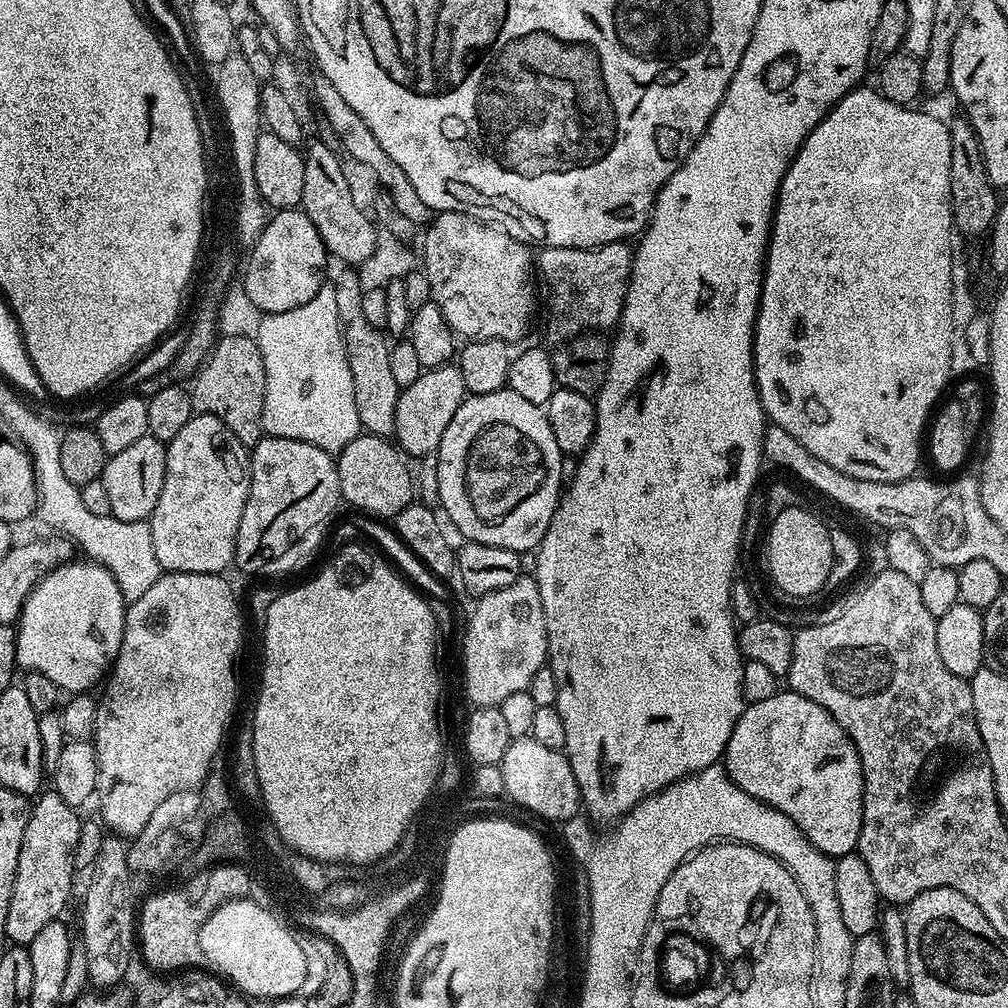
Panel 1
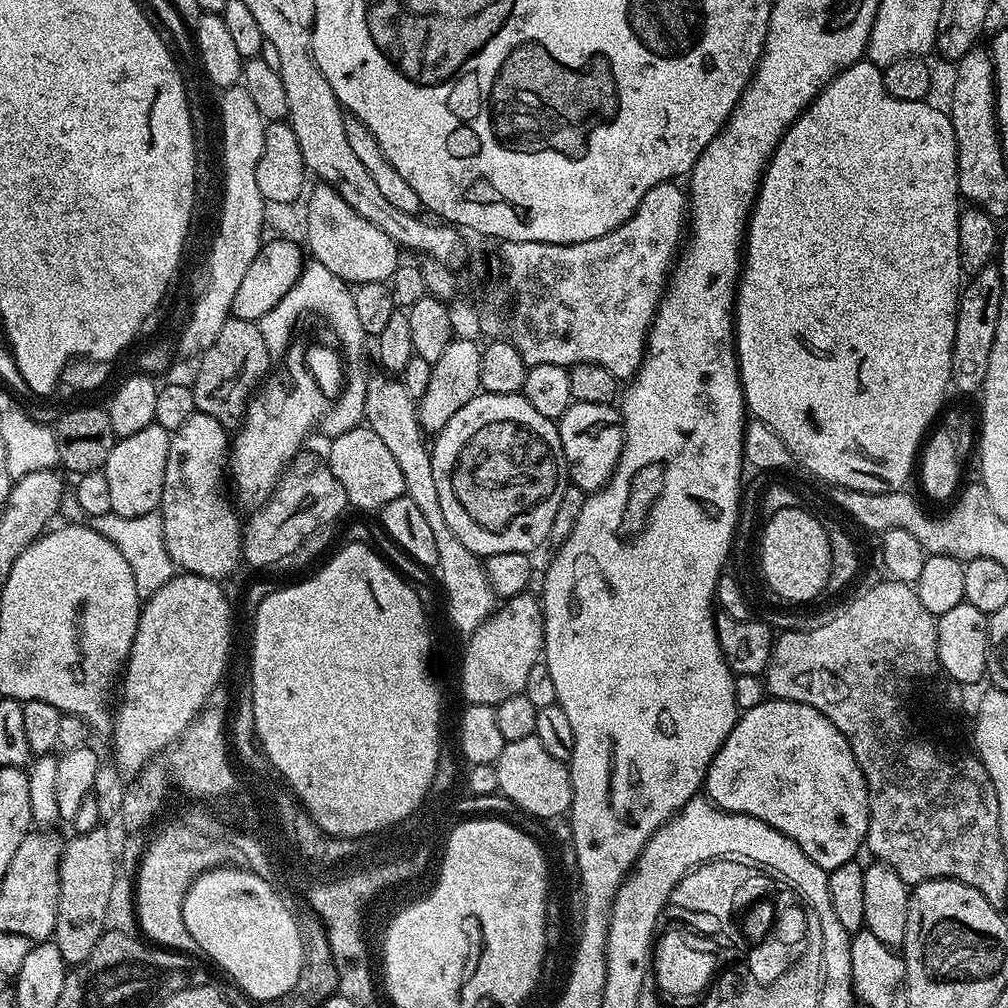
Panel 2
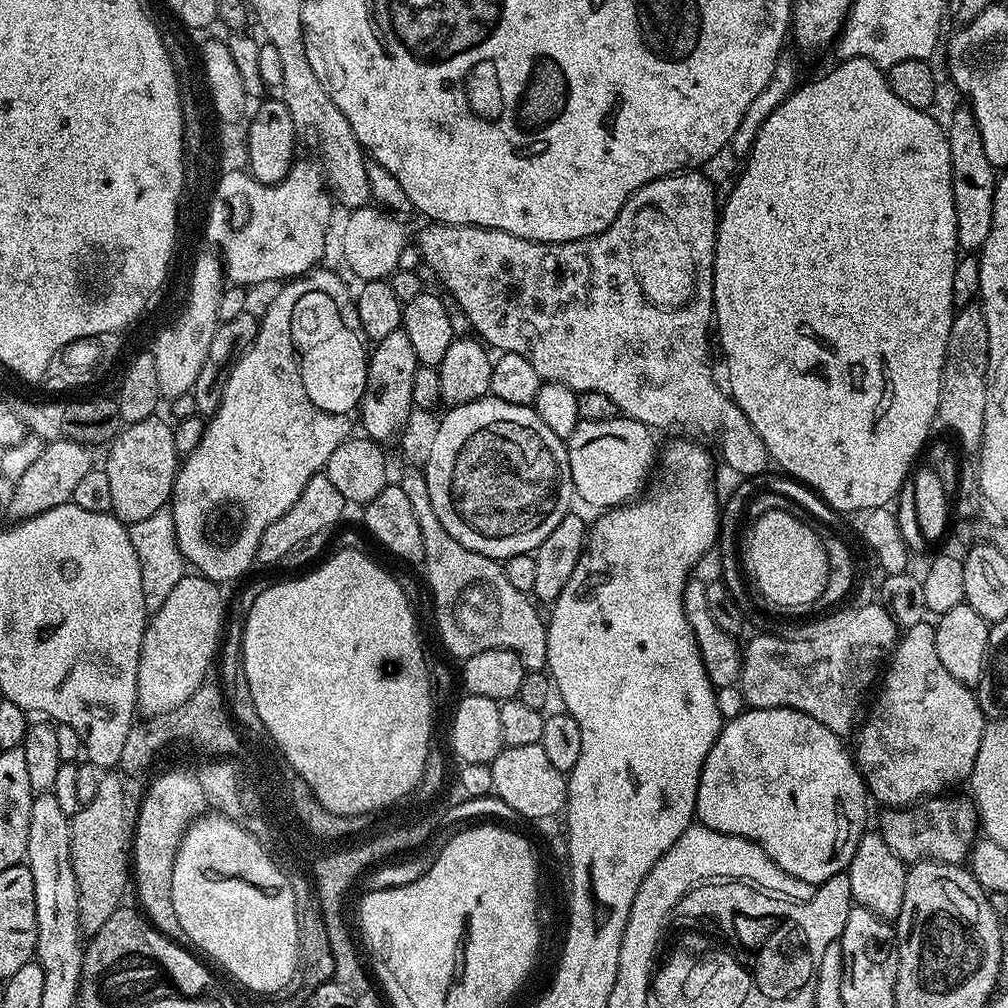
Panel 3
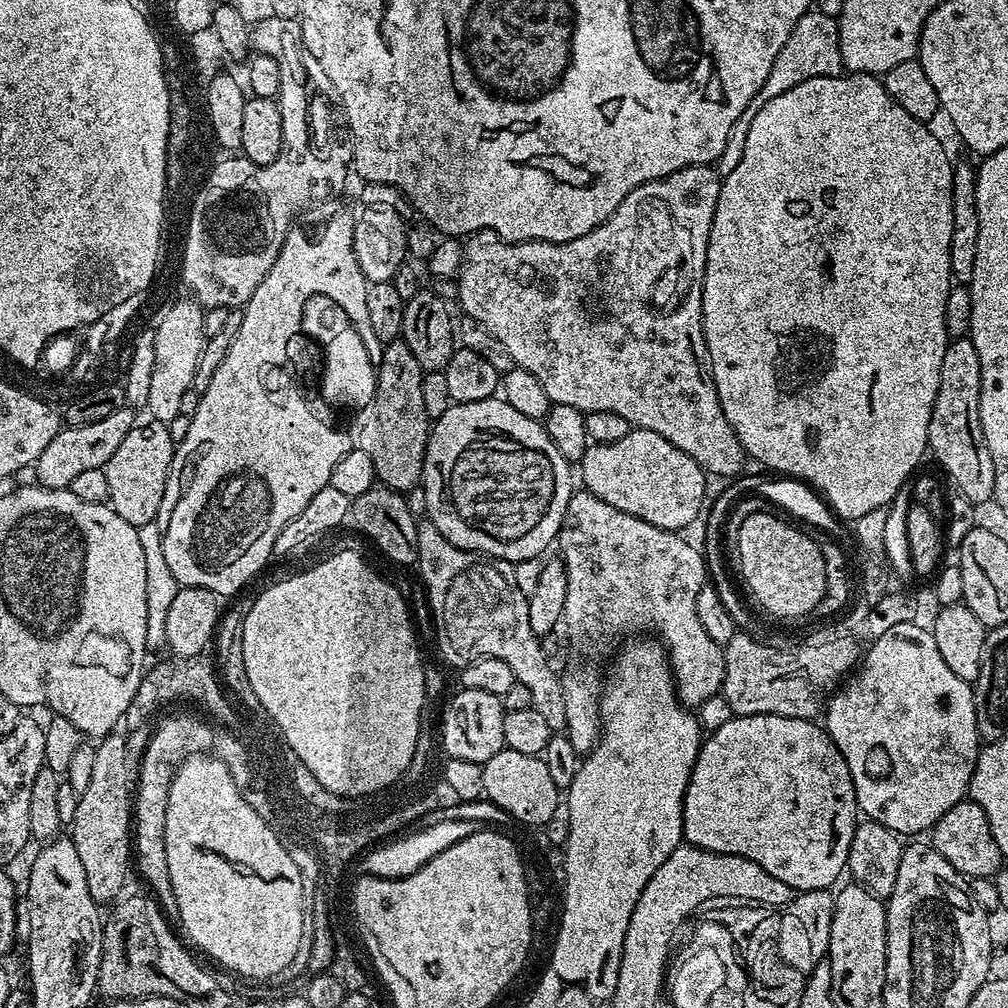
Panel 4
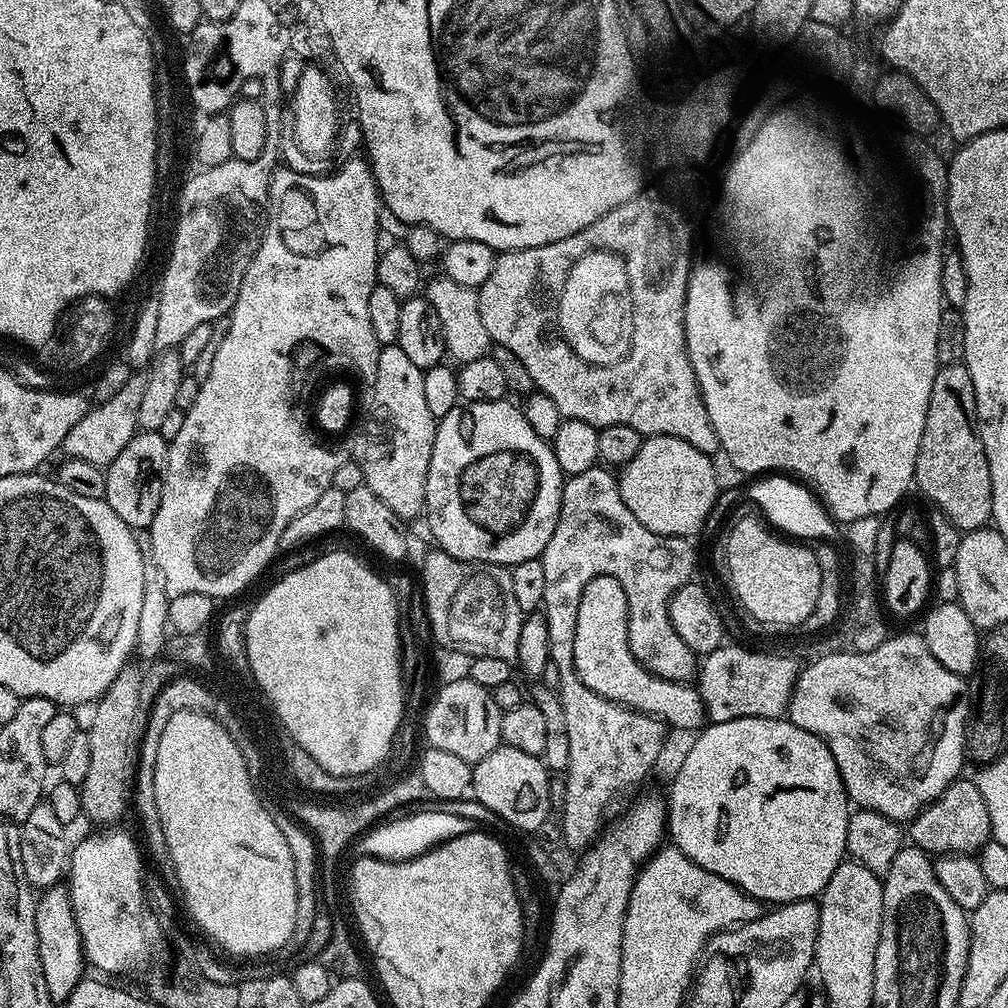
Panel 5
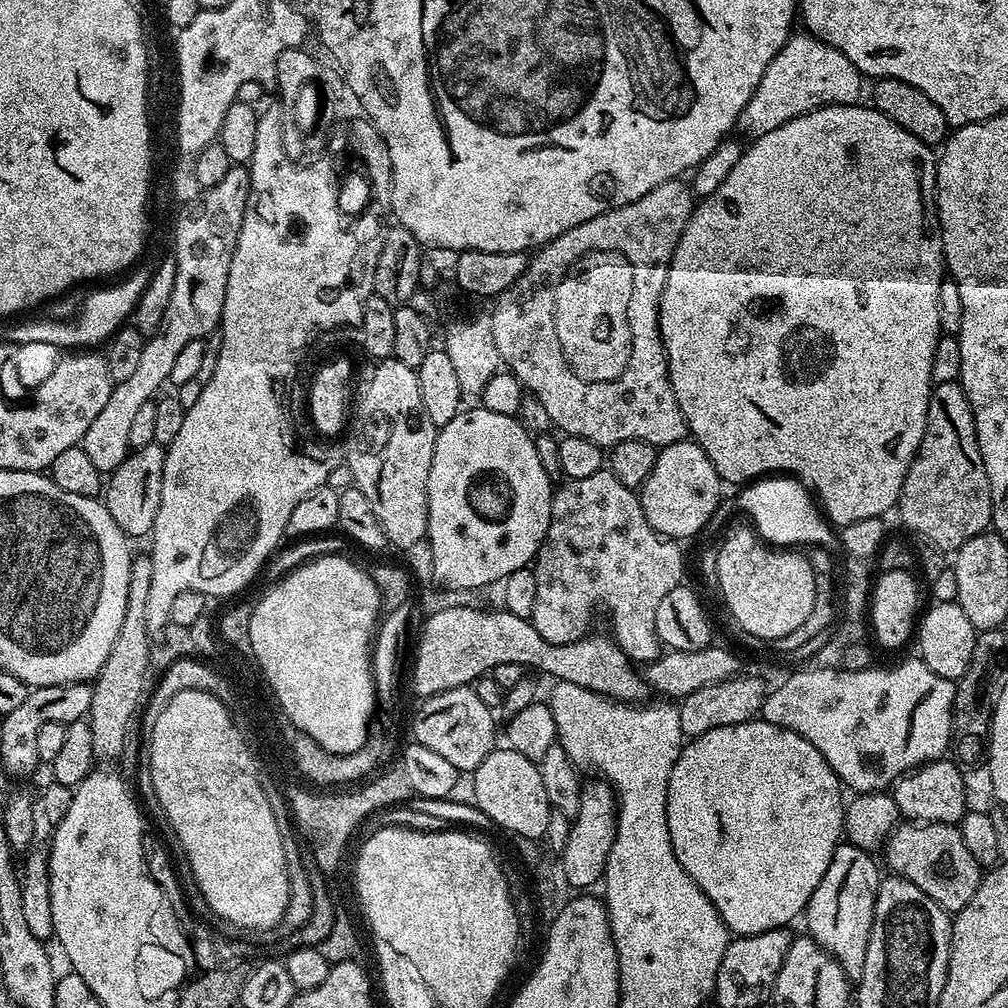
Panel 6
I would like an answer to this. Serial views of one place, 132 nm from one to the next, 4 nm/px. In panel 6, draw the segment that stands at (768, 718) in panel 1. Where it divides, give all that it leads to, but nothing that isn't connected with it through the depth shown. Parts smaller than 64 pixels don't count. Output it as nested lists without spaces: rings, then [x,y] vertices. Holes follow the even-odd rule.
[[[753,718],[734,726],[711,728],[706,734],[689,739],[681,748],[680,757],[668,783],[670,842],[682,870],[686,870],[686,874],[690,874],[690,878],[694,878],[696,885],[704,891],[706,898],[714,902],[722,922],[733,937],[753,936],[775,928],[787,929],[788,923],[799,912],[801,915],[807,909],[808,900],[814,894],[814,890],[818,890],[818,882],[822,882],[822,874],[826,874],[826,866],[830,866],[830,858],[836,845],[842,840],[846,807],[846,797],[844,798],[843,794],[845,795],[839,778],[814,745],[806,742],[806,738],[802,738],[796,732],[780,728],[762,718]]]

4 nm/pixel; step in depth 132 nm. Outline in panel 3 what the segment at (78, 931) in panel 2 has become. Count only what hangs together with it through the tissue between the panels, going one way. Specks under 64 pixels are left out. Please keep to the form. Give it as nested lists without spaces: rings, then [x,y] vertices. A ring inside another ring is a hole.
[[[112,770],[105,771],[98,782],[98,792],[90,802],[80,805],[70,818],[70,862],[74,870],[74,878],[78,888],[78,914],[80,915],[80,931],[91,934],[102,930],[106,918],[121,907],[124,891],[130,888],[130,845],[134,835],[130,827],[130,812],[124,801],[124,784]]]

